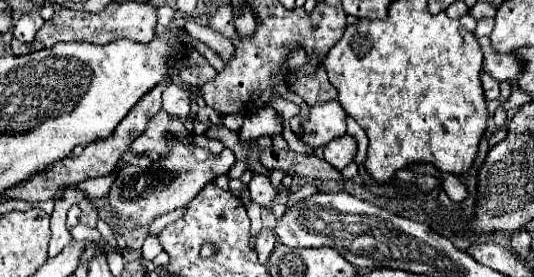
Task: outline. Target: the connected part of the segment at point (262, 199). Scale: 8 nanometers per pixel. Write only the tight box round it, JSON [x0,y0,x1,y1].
[248,175,276,207]

